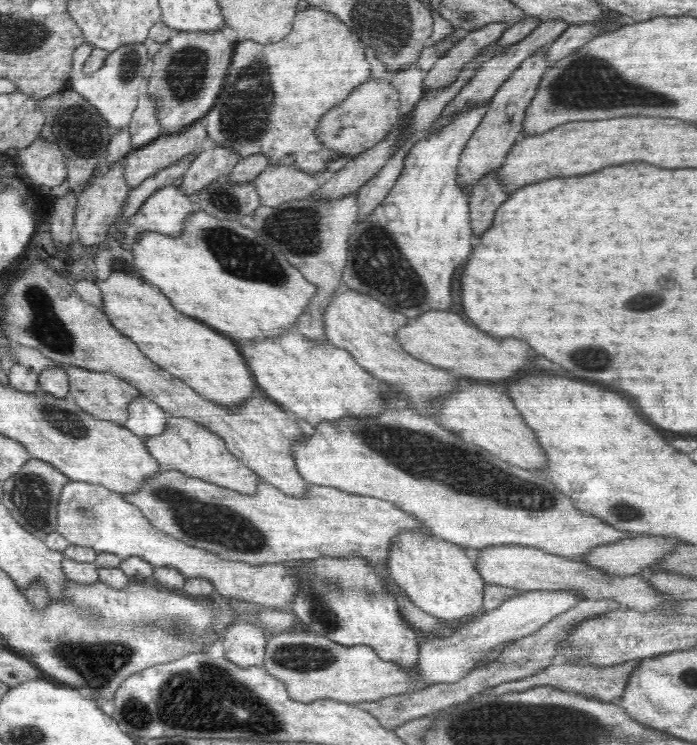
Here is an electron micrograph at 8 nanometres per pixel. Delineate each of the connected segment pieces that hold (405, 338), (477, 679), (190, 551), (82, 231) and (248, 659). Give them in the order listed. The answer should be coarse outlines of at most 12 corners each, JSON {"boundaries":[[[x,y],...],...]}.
{"boundaries":[[[454,312],[395,332],[418,360],[466,378],[514,378],[530,346],[496,340]],[[583,600],[504,644],[458,682],[357,702],[387,729],[540,673],[582,620],[620,608]],[[69,480],[57,531],[70,545],[140,556],[222,596],[288,608],[281,563],[233,562],[175,540],[102,485]],[[122,161],[77,196],[76,238],[106,242],[131,191]],[[240,618],[223,632],[224,657],[263,666],[268,637]]]}

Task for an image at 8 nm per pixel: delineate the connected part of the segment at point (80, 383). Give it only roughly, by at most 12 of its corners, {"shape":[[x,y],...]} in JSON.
{"shape":[[67,366],[68,398],[125,425],[141,392],[109,372]]}

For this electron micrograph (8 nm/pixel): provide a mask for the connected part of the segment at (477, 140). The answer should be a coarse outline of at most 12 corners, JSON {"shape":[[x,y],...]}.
{"shape":[[544,48],[512,72],[466,144],[458,185],[498,170],[549,66]]}

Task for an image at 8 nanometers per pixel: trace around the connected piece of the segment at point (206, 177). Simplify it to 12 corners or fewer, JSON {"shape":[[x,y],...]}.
{"shape":[[209,144],[178,181],[187,196],[232,172],[234,149]]}

